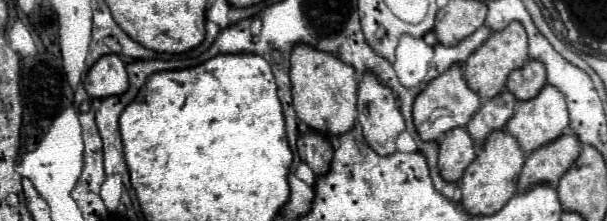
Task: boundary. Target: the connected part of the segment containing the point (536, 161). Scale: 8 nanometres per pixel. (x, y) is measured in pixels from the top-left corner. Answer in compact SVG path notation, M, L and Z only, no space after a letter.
M561 134L557 140L531 152L521 170L517 190L527 190L535 182L551 182L551 186L557 186L563 172L579 156L579 148L581 142L575 134Z

